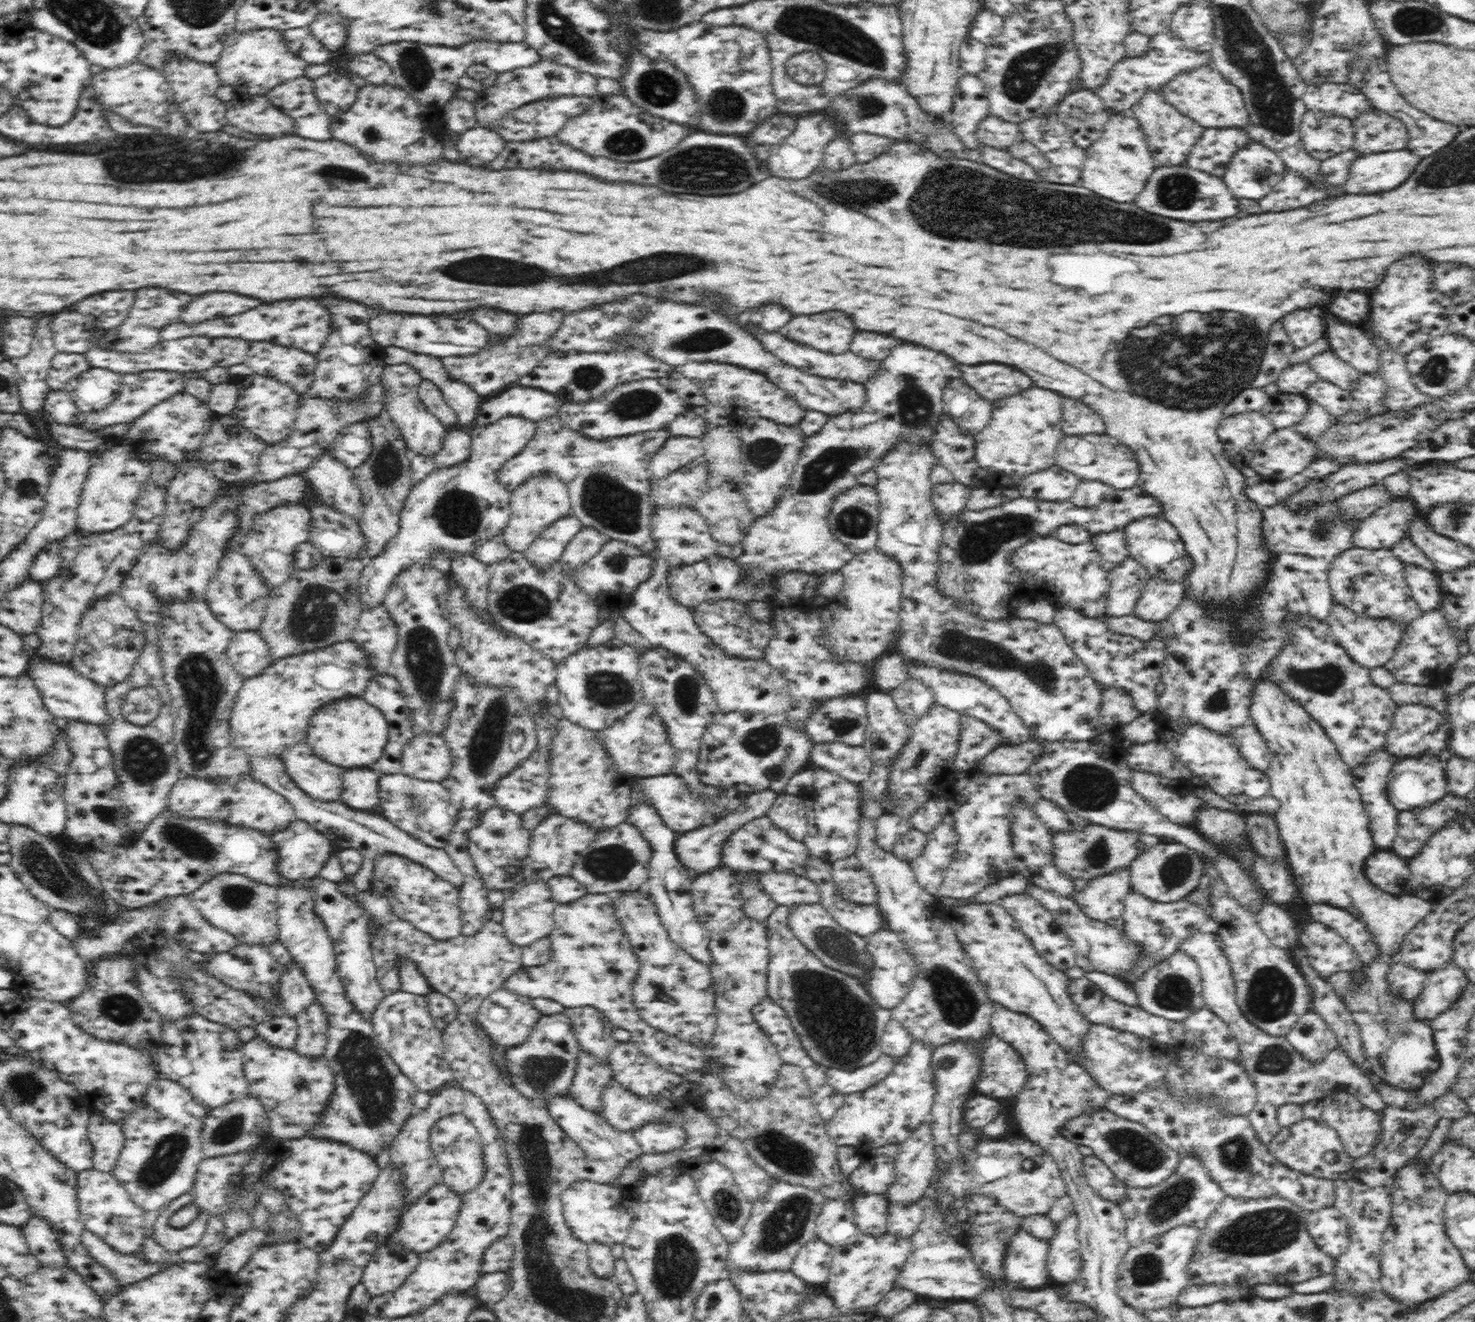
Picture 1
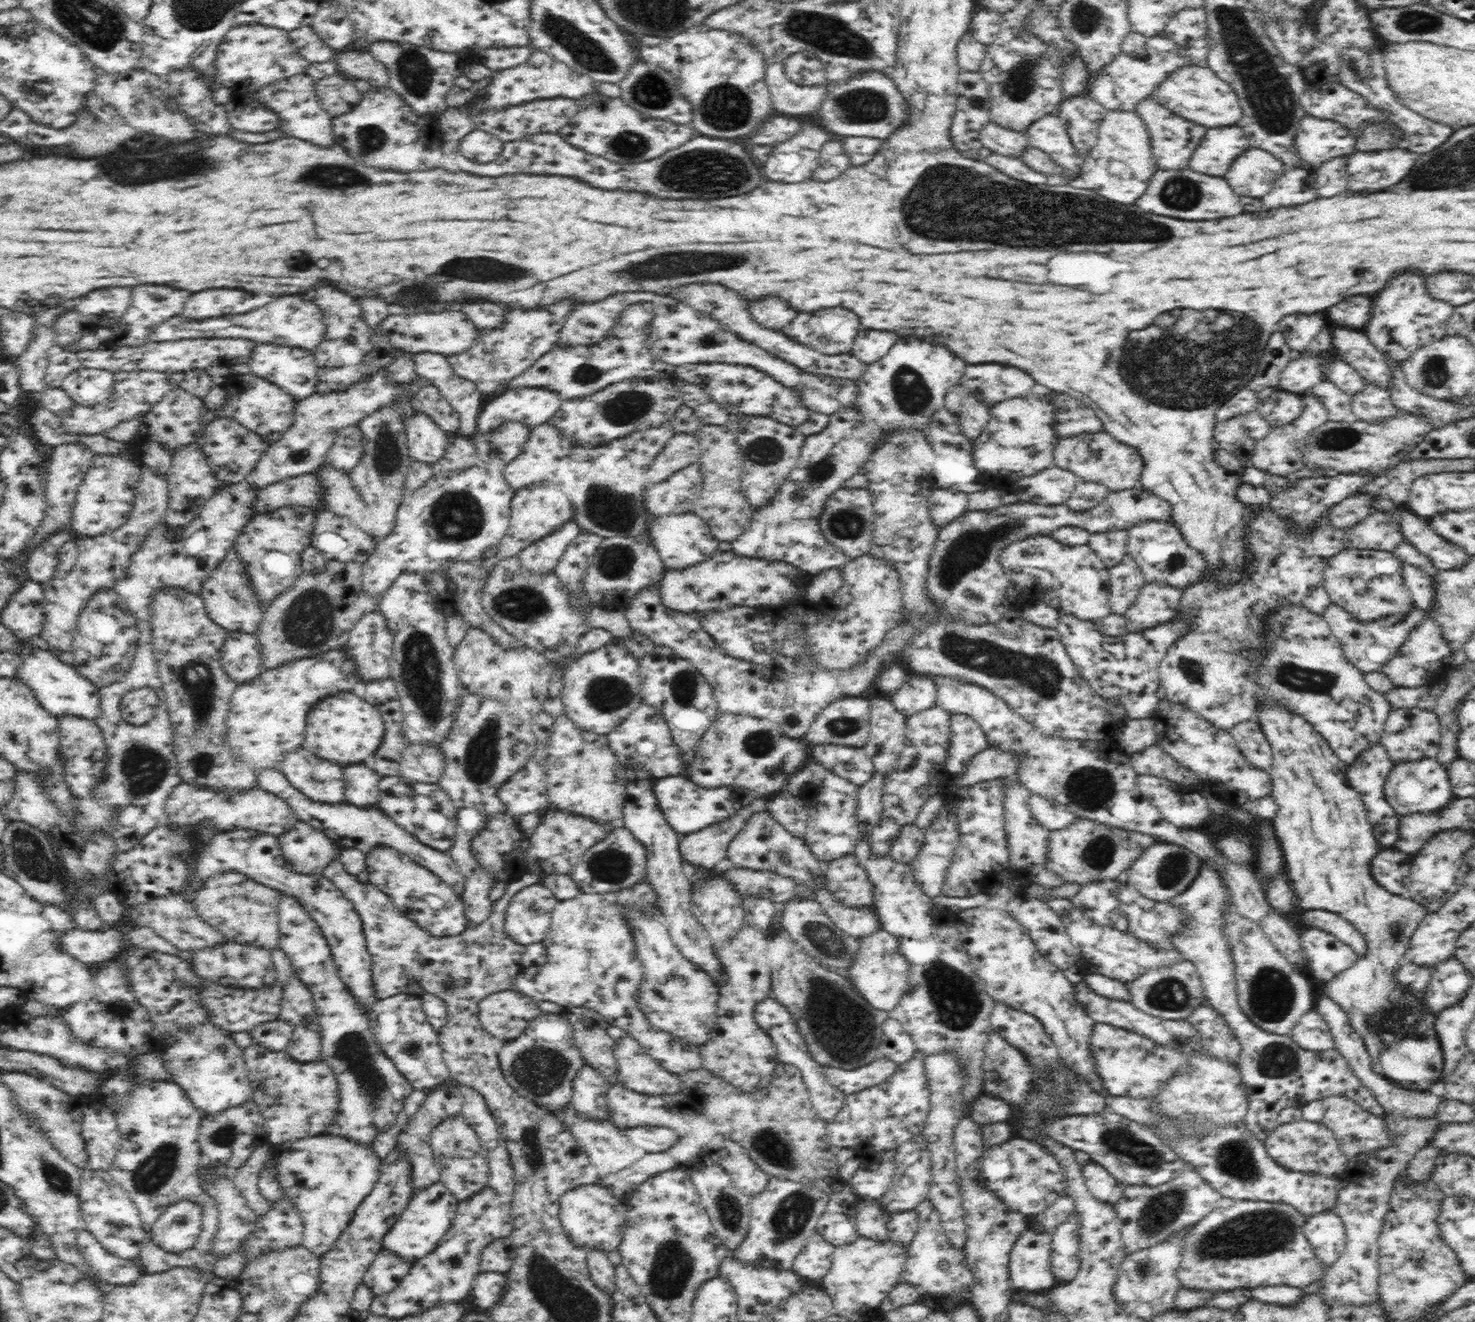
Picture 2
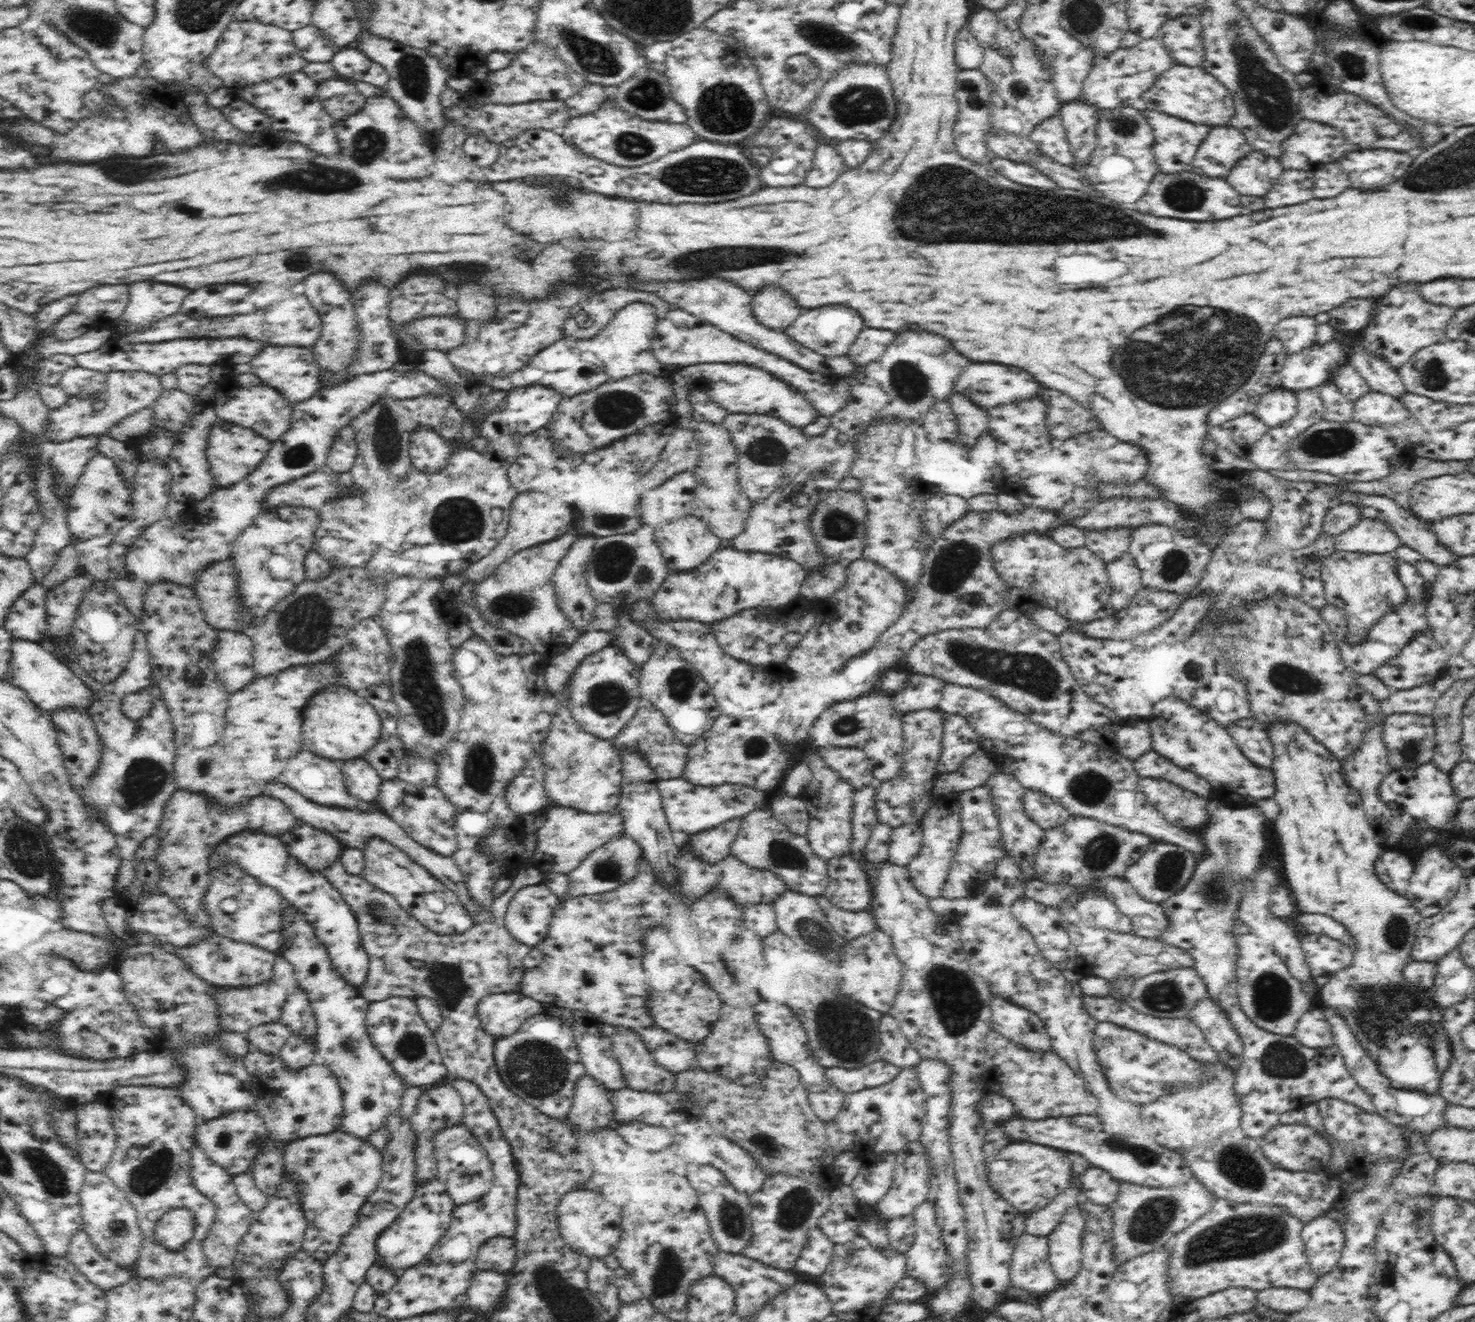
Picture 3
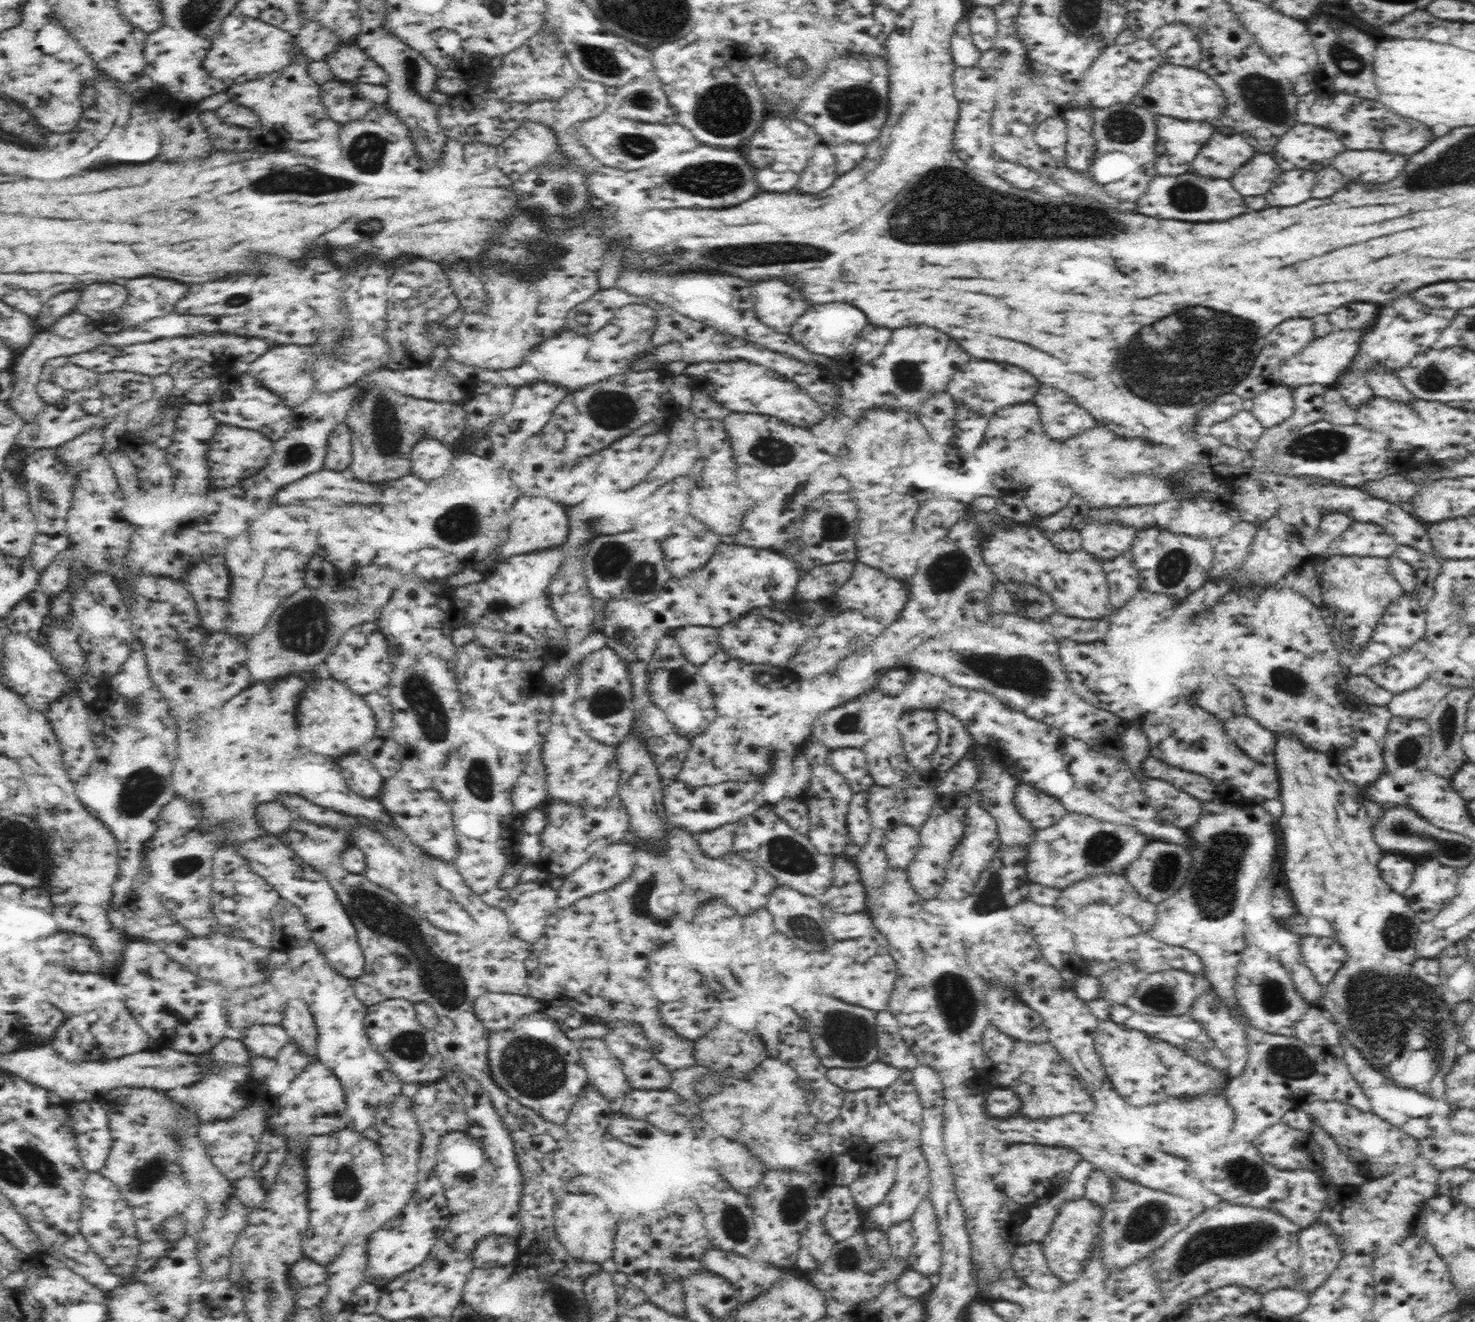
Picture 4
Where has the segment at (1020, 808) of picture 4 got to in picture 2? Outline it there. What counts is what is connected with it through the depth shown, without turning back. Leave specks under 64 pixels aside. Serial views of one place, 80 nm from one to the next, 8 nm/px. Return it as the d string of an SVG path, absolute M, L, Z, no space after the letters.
M1032 792L1028 804L1032 816L1049 831L1064 830L1078 820L1078 817L1070 812L1068 807L1060 804L1057 800L1046 798L1034 792Z

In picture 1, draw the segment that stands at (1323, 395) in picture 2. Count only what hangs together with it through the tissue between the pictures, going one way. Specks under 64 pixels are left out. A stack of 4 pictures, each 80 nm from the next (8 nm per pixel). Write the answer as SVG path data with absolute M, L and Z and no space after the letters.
M1318 379L1306 388L1304 396L1310 402L1318 403L1331 414L1332 418L1340 418L1351 410L1351 393L1336 386L1333 382Z

